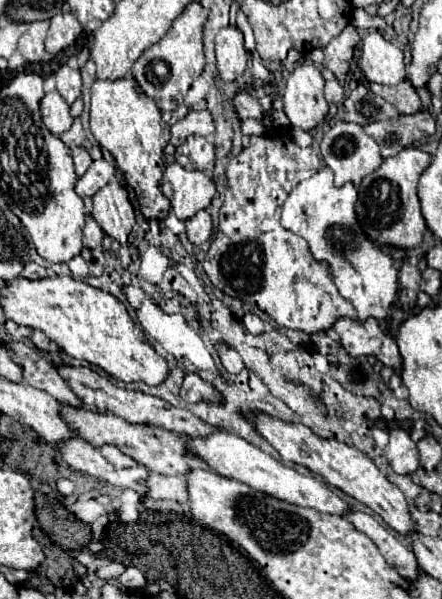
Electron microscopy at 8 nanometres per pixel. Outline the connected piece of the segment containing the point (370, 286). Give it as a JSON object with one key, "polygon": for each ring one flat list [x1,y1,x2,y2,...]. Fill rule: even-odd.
{"polygon":[[325,166,315,176,299,182,289,192,283,204,281,224,287,230,305,238,317,260,329,262,341,296,355,306,361,322,367,316,385,322,397,294,397,270,393,268,393,260,387,254,383,254,369,238,365,238,355,216,355,202,355,186,345,184,341,188,335,188,333,170]]}

